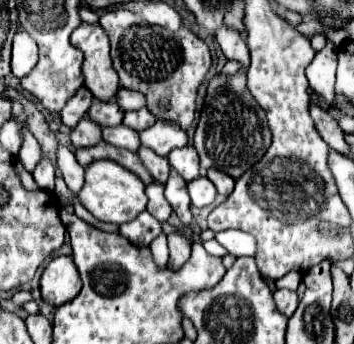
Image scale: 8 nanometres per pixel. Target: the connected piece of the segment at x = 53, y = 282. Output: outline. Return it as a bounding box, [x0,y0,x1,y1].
[41,257,81,307]

